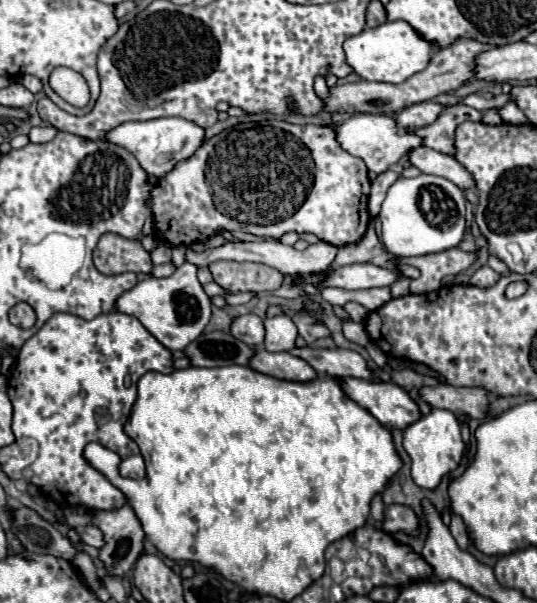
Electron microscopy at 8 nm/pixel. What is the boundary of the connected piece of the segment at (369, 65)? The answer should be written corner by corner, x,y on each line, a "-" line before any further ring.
387,21
381,23
379,27
363,29
359,35
345,39
343,49
345,49
345,61
353,69
353,73
365,81
375,81
375,83
403,83
411,75
423,71
429,63
431,53
435,51
435,47
429,41
421,39
411,29
411,25
403,21

